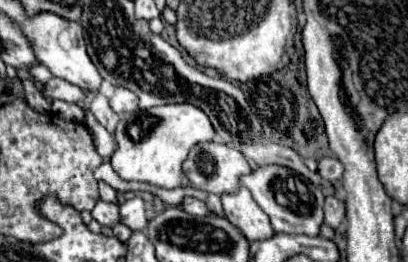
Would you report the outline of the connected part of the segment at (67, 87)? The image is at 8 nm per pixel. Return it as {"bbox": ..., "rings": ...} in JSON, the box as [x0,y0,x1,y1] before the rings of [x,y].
{"bbox":[45,77,87,103],"rings":[[[53,77],[49,83],[45,83],[45,95],[51,99],[67,101],[67,103],[81,103],[87,97],[83,89],[79,89],[77,85],[69,83],[69,81],[57,79],[57,77]]]}

